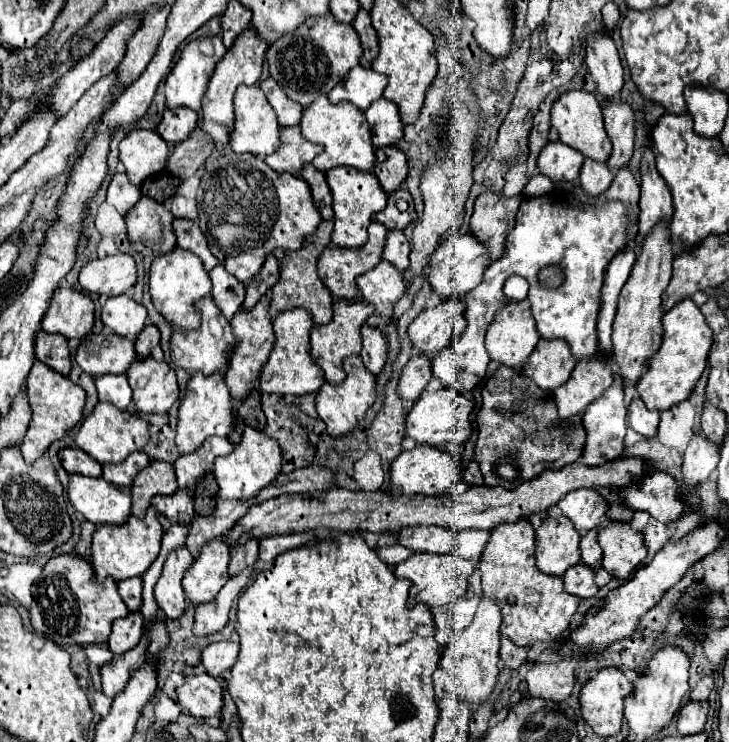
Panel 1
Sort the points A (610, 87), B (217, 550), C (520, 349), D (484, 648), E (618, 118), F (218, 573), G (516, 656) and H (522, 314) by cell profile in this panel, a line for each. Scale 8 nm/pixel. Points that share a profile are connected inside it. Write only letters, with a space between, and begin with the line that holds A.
A
B F
C H
D
E
G

